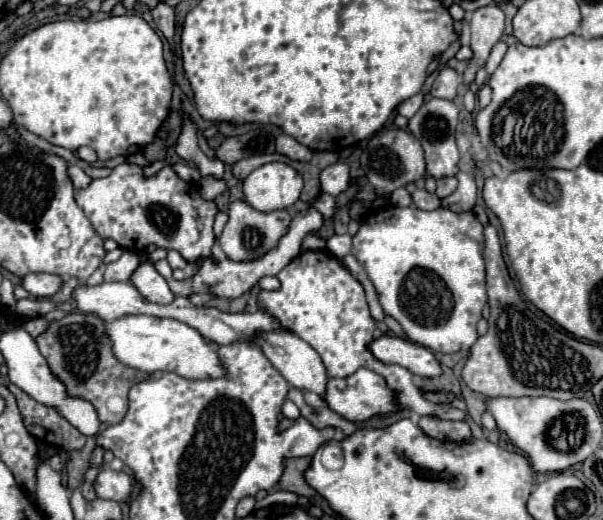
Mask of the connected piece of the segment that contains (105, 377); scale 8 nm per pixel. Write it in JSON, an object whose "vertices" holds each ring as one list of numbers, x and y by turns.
{"vertices":[[78,311,58,321,50,321,46,331,36,337,36,343,44,359,48,361,50,371,66,385,66,393,70,397,80,397,90,401,98,411,100,423,116,423,124,419,122,417,124,413,114,413,108,409,110,389,112,389,112,397,120,397,126,401,128,389,136,385,136,381,142,381,148,377,154,377,154,379,160,377,160,373,148,375,140,369,120,365,120,361,112,357,112,345,108,345,108,337,104,337,104,321,96,315]]}

